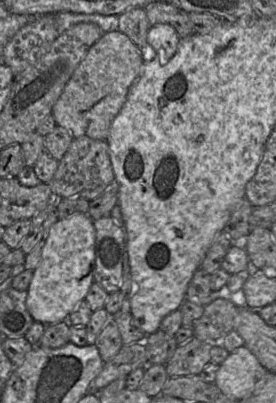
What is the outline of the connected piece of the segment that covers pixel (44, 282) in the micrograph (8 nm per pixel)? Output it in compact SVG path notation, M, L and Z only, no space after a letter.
M74 213L58 219L41 240L39 264L27 289L26 306L32 318L44 325L66 321L84 301L94 282L96 231L93 219L85 213Z

